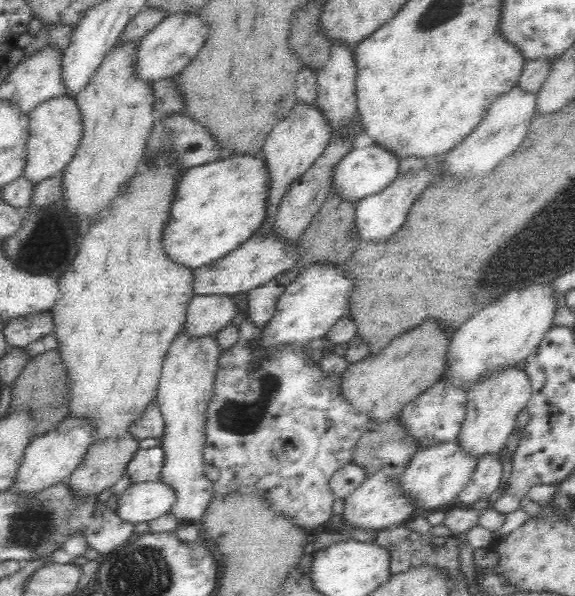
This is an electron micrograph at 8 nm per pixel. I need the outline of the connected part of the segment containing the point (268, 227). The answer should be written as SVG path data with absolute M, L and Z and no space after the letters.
M296 102L288 116L272 127L261 148L261 155L267 161L271 181L270 194L267 196L267 216L263 220L262 226L258 227L252 236L260 237L261 234L273 230L273 222L282 197L288 192L292 181L300 178L324 152L331 139L330 136L332 136L331 124L328 123L327 117L323 116L322 110L316 104L306 105Z

